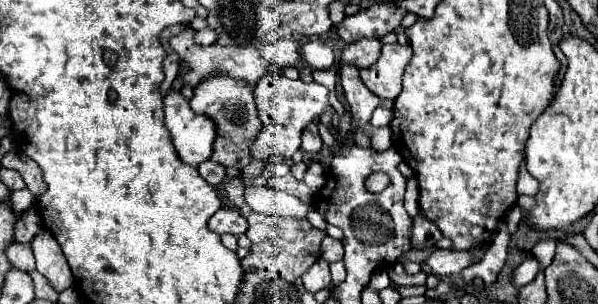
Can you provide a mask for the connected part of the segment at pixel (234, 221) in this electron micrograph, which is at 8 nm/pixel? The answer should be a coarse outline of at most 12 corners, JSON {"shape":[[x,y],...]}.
{"shape":[[233,208],[209,220],[217,234],[245,234],[247,220]]}

